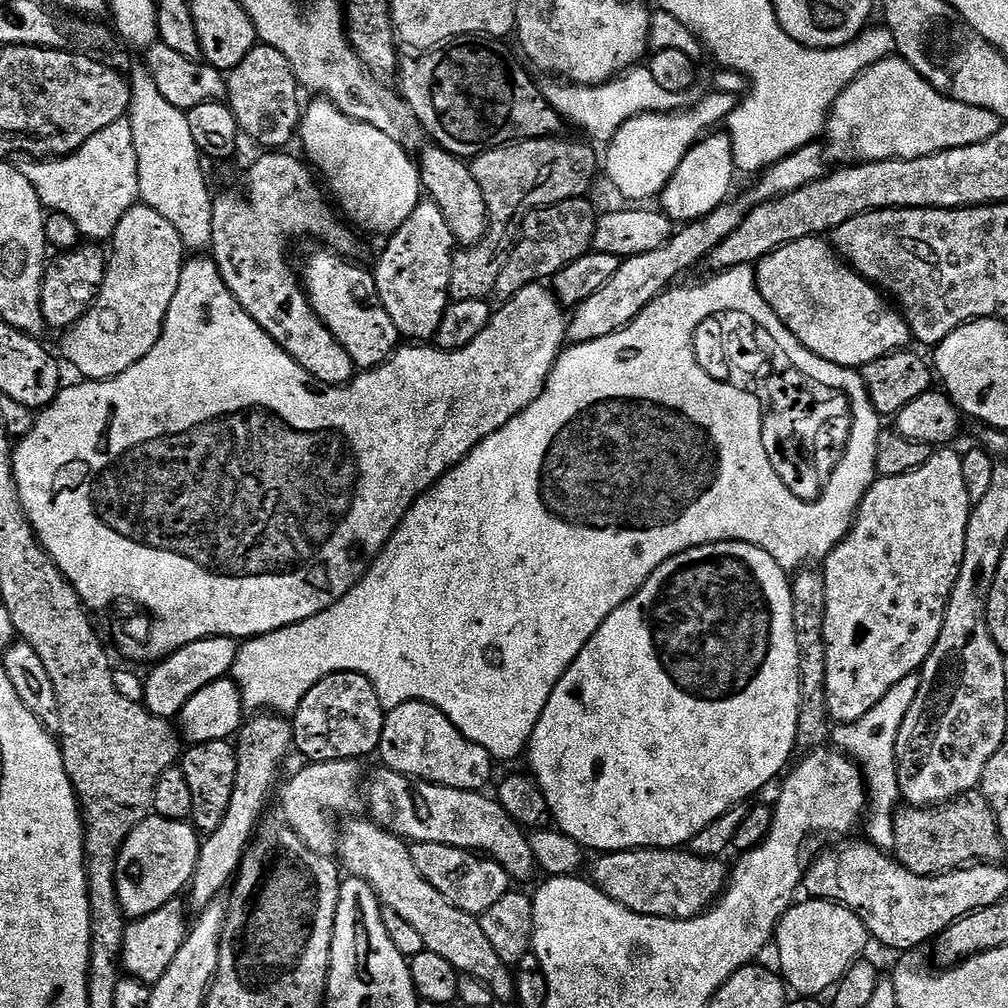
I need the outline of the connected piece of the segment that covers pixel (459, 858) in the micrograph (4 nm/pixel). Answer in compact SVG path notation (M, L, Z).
M438 842L413 843L411 849L418 874L422 874L422 878L430 882L430 886L434 886L434 890L438 890L448 904L453 904L466 914L480 917L483 912L490 910L490 906L494 906L494 902L498 902L498 898L510 891L510 878L504 867L483 854Z

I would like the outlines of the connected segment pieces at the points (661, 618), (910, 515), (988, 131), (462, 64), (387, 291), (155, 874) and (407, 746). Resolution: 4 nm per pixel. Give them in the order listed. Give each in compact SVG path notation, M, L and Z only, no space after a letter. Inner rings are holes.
M723 540L717 544L691 548L666 562L662 562L662 566L658 566L658 570L654 570L654 574L650 574L650 578L646 578L642 587L626 603L618 606L618 610L614 610L614 614L610 614L610 618L606 618L606 622L602 622L602 626L598 626L594 638L590 638L590 642L586 642L586 646L582 646L582 654L578 654L578 658L574 658L574 662L566 670L566 674L562 674L558 686L554 686L554 690L550 694L550 702L546 702L546 710L542 710L542 718L538 718L538 726L534 726L534 734L526 749L526 760L532 763L531 775L540 784L542 794L546 794L546 802L552 811L555 827L559 831L565 832L570 838L574 838L581 848L585 850L597 848L595 851L600 854L630 852L634 848L679 849L681 846L687 846L694 838L694 834L698 834L698 830L706 830L706 826L710 826L710 822L722 818L722 814L726 814L732 808L741 807L745 802L748 802L744 800L750 799L755 792L762 791L776 775L779 777L789 767L788 759L791 758L792 752L797 751L799 705L800 659L798 658L798 638L794 638L794 602L792 601L792 581L789 573L782 566L778 566L778 562L774 562L774 558L770 558L770 554L766 554L766 550L746 542Z
M944 446L933 451L930 459L910 474L882 476L876 479L862 498L860 509L856 511L856 518L852 522L848 535L823 561L822 571L826 582L826 622L824 623L826 686L824 689L829 717L837 725L858 722L858 718L862 718L862 714L870 714L870 710L874 710L874 706L878 706L878 702L886 698L886 694L890 694L890 690L901 687L911 672L919 672L924 667L930 650L934 650L934 642L938 642L938 634L942 634L946 606L950 602L954 582L958 582L958 570L962 566L962 558L966 550L966 526L973 505L973 501L969 500L966 494L966 482L962 479L962 455L954 449L955 447L952 446Z
M889 58L878 61L873 68L867 68L857 80L846 86L846 90L842 90L828 113L826 148L831 155L833 152L840 162L926 158L942 150L954 150L986 142L986 138L994 138L994 134L998 134L1001 126L1000 117L990 110L966 106L951 96L945 96L930 82L926 82L926 78L922 78L922 74L914 70L914 66L899 58Z
M457 38L435 50L413 55L416 56L413 60L399 65L400 92L409 110L445 152L461 158L475 158L490 148L501 148L503 144L515 144L518 140L556 138L566 128L566 121L550 102L546 102L538 84L536 88L533 73L523 63L515 64L508 57L508 48L504 44L507 43L500 38Z
M421 199L418 206L414 206L414 214L398 226L398 230L387 237L388 245L380 256L380 261L374 267L376 289L380 295L382 306L386 314L390 314L390 322L400 331L401 337L408 342L428 342L435 337L438 322L442 322L442 314L450 303L450 270L456 239L450 234L450 226L446 226L446 218L442 218L442 210L434 201Z
M155 814L146 817L120 848L116 863L118 902L125 917L145 916L166 902L177 899L192 882L198 862L201 837L186 820L171 820Z
M411 700L402 706L391 709L384 717L382 738L378 749L379 763L392 772L409 776L411 780L425 780L428 784L446 786L454 790L478 792L493 783L492 755L478 742L470 742L442 710L427 702Z

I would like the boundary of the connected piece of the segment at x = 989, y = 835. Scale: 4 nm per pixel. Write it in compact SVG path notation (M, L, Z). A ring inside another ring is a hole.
M979 790L967 792L965 796L957 796L947 804L938 804L931 808L901 806L891 817L890 828L892 844L896 847L895 860L903 868L919 876L941 876L944 872L959 870L973 862L1000 862L1006 852L994 810L990 802L986 802L984 793Z

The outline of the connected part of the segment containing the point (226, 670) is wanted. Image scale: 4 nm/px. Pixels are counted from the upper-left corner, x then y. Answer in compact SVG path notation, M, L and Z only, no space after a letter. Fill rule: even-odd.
M207 636L198 642L190 642L172 655L153 663L152 673L143 677L144 707L167 721L178 717L194 694L216 680L225 679L231 673L237 647L237 641L231 636Z

